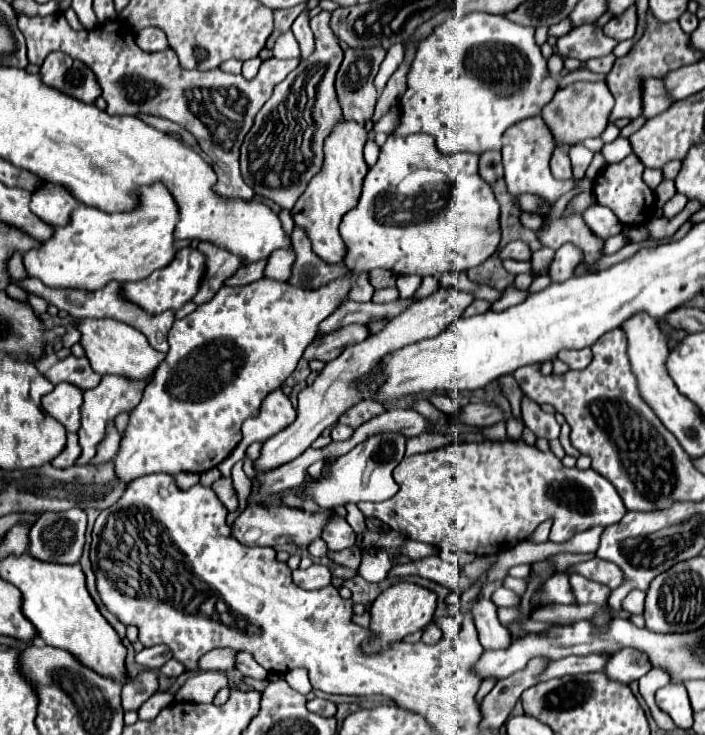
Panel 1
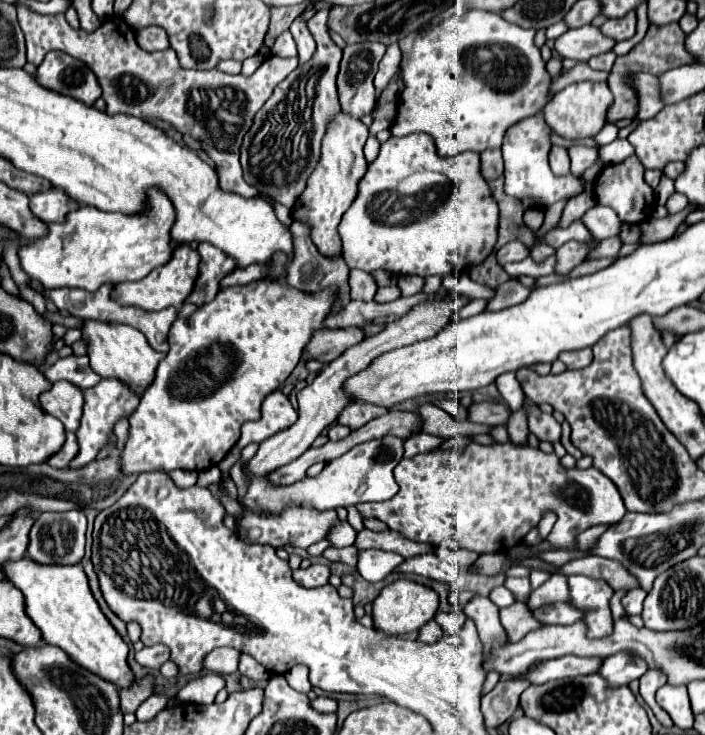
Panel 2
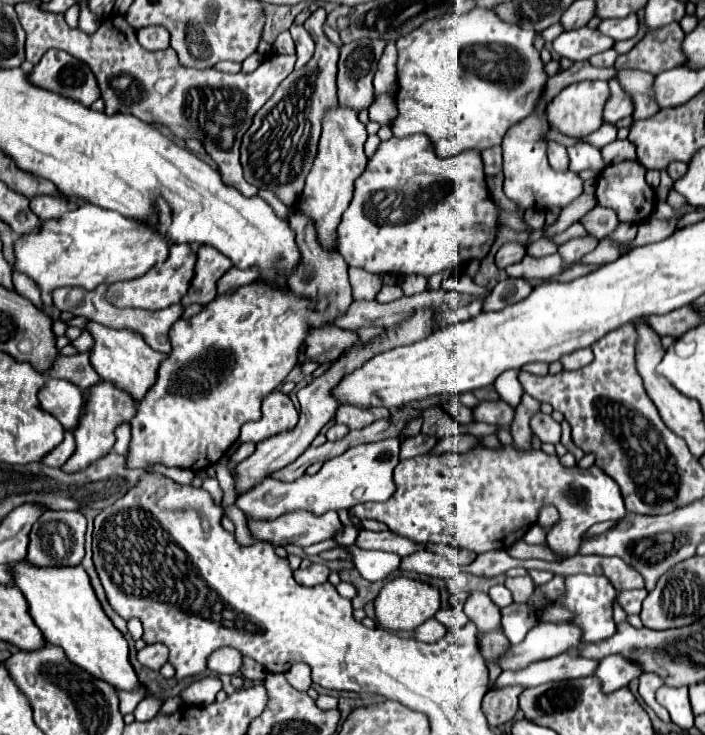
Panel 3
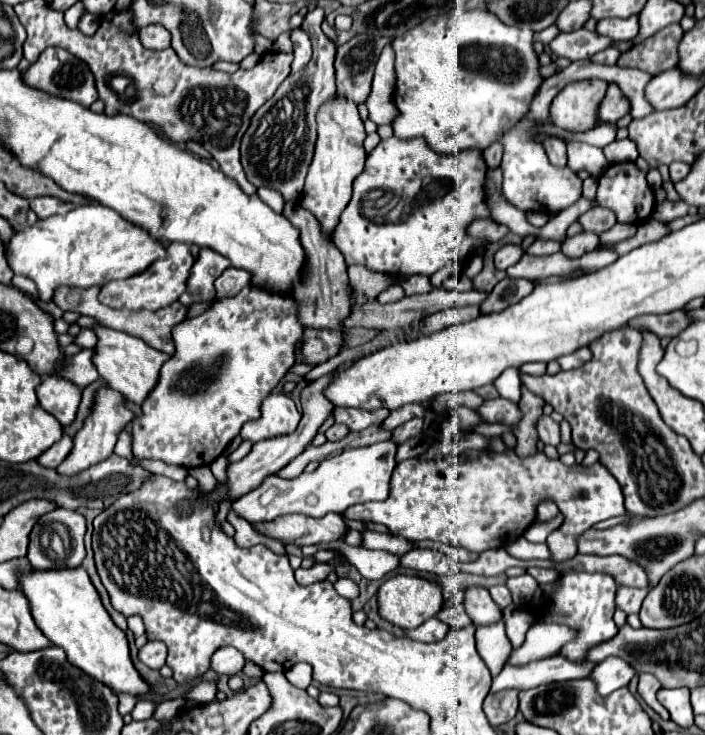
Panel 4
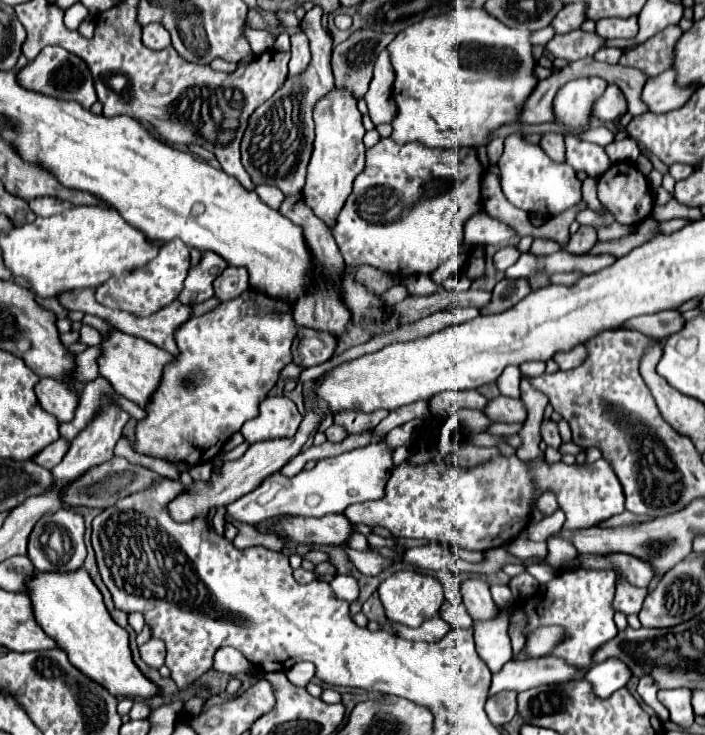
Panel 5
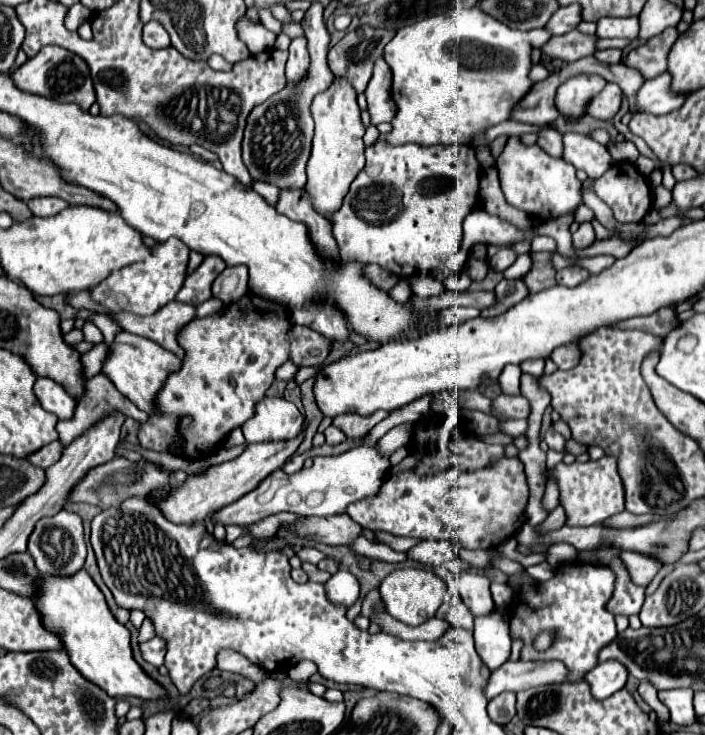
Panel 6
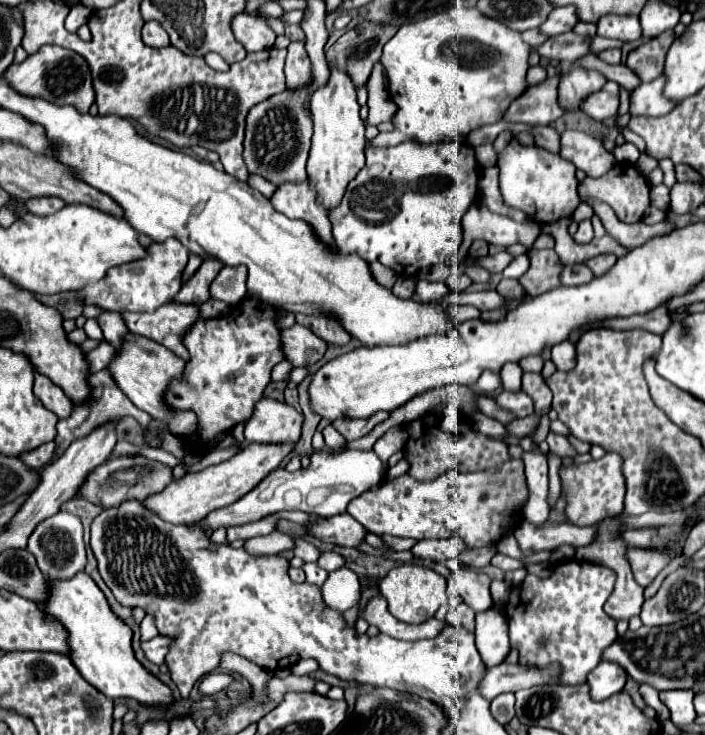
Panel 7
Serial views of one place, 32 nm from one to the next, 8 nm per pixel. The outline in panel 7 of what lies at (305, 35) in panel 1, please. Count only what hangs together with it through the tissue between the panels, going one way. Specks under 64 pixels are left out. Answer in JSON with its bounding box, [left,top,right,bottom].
[286,40,312,90]

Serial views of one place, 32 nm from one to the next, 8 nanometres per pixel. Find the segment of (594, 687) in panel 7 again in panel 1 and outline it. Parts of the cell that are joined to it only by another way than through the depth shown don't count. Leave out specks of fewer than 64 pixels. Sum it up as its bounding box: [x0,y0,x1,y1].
[604,648,652,684]

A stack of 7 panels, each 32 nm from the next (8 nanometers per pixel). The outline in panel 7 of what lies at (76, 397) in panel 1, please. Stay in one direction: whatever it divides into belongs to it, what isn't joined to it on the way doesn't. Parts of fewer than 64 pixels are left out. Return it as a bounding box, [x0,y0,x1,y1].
[34,372,74,418]

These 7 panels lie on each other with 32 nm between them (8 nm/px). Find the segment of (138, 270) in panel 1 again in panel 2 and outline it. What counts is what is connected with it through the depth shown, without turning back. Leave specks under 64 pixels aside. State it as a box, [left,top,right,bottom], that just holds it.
[18,188,174,292]

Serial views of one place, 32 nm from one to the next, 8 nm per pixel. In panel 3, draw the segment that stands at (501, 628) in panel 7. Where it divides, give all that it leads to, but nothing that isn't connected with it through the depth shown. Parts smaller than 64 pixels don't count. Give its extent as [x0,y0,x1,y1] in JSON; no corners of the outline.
[480,632,510,690]

